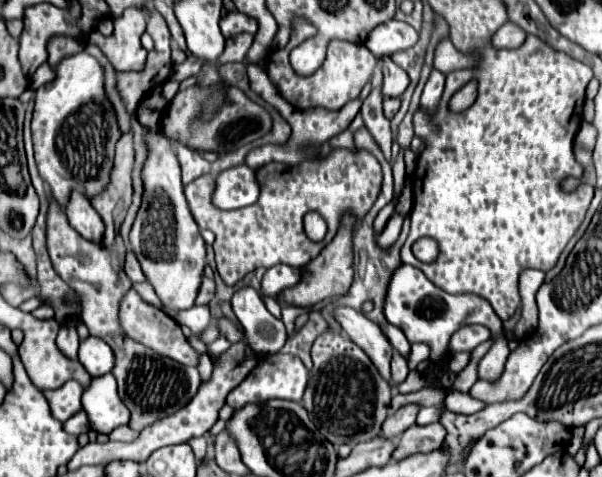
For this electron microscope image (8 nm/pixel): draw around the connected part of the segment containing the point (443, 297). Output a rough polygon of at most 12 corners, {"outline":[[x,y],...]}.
{"outline":[[401,264],[385,316],[407,340],[447,356],[459,326],[499,334],[485,298],[447,294],[415,266]]}

